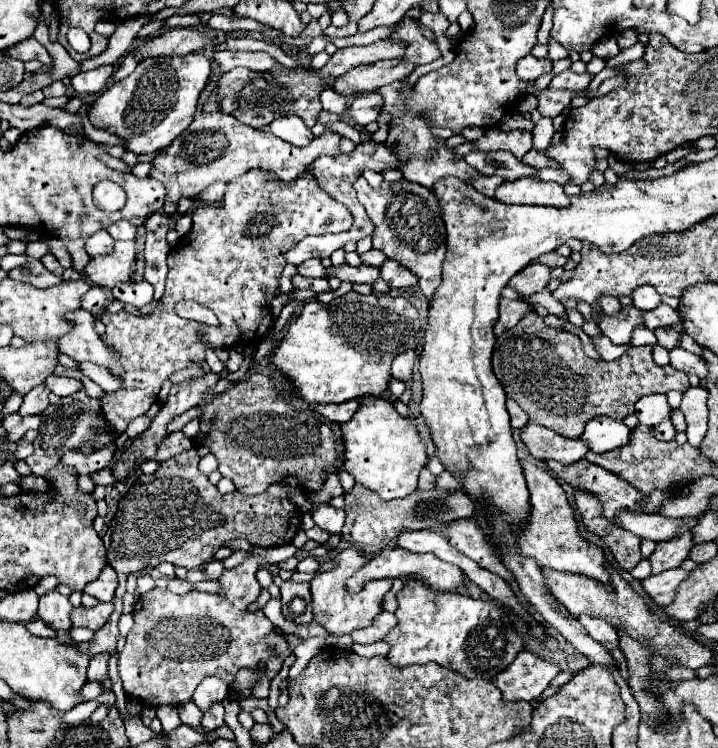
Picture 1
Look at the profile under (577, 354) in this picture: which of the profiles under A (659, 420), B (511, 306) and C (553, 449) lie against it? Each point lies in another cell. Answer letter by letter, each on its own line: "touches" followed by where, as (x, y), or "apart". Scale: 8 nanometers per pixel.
A: touches (644, 396)
B: touches (515, 325)
C: touches (554, 431)

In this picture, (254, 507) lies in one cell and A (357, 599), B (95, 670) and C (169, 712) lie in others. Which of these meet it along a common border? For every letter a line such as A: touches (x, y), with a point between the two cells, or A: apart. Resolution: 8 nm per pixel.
A: apart
B: touches (98, 654)
C: apart

